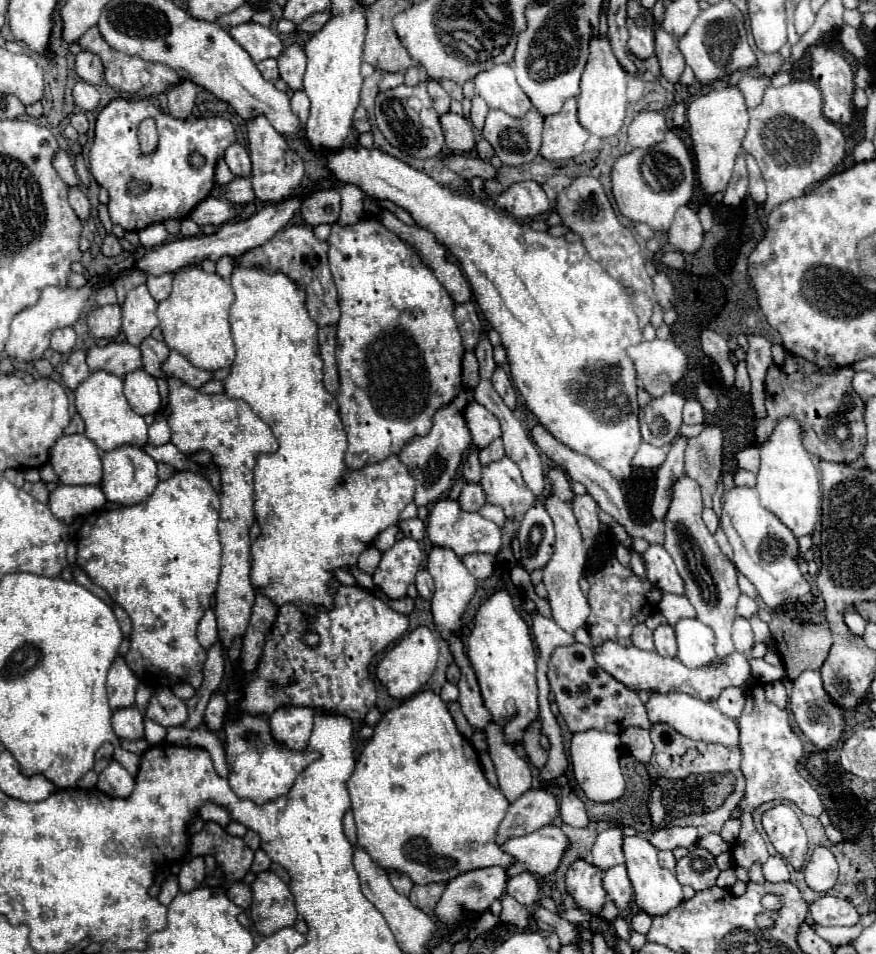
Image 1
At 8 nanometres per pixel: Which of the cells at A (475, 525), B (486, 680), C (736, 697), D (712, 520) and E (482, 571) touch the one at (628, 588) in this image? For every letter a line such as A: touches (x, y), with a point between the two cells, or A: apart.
A: apart
B: apart
C: apart
D: apart
E: apart

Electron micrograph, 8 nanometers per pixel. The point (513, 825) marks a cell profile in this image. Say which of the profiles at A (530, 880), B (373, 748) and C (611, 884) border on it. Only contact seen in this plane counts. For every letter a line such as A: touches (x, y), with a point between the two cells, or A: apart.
A: apart
B: touches (500, 824)
C: apart

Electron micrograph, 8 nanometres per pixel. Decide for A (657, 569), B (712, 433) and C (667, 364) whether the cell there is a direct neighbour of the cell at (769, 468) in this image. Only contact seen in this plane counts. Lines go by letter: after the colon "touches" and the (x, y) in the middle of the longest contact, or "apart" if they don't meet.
A: apart
B: apart
C: apart

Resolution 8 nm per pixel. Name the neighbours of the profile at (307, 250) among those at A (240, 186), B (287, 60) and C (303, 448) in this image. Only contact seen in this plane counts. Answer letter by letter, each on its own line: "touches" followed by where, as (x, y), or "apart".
A: apart
B: apart
C: touches (292, 279)

